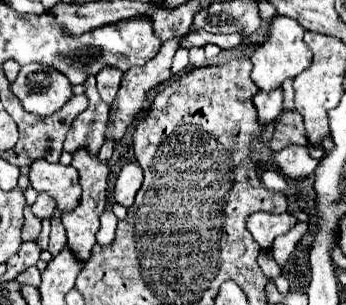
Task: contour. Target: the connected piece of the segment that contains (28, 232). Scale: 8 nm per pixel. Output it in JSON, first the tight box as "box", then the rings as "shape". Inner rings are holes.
{"box":[23,207,41,241],"shape":[[[29,207],[25,209],[25,225],[23,225],[23,239],[25,241],[35,241],[37,235],[41,231],[41,221],[29,211]]]}

